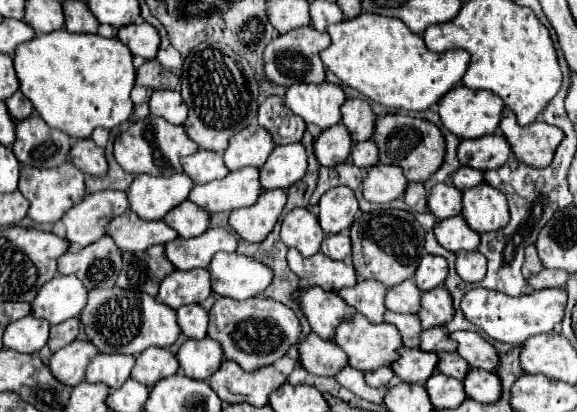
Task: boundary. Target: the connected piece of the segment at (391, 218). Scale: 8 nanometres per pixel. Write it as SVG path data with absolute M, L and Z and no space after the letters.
M376 210L376 212L358 212L354 224L352 224L352 264L356 268L358 280L378 280L378 282L404 282L414 278L414 272L426 254L424 250L424 228L418 224L412 212L404 210Z

